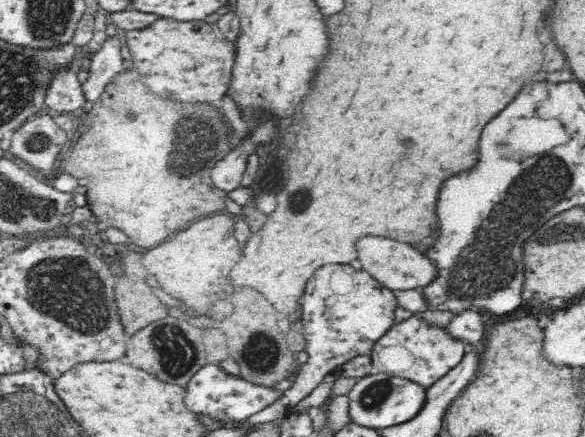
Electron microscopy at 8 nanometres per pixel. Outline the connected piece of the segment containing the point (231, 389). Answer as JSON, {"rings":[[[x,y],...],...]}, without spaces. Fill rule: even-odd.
{"rings":[[[208,363],[197,372],[187,386],[187,405],[194,411],[206,414],[215,421],[241,420],[262,412],[265,408],[276,404],[287,390],[274,387],[258,387],[244,379],[225,373],[218,365]]]}

